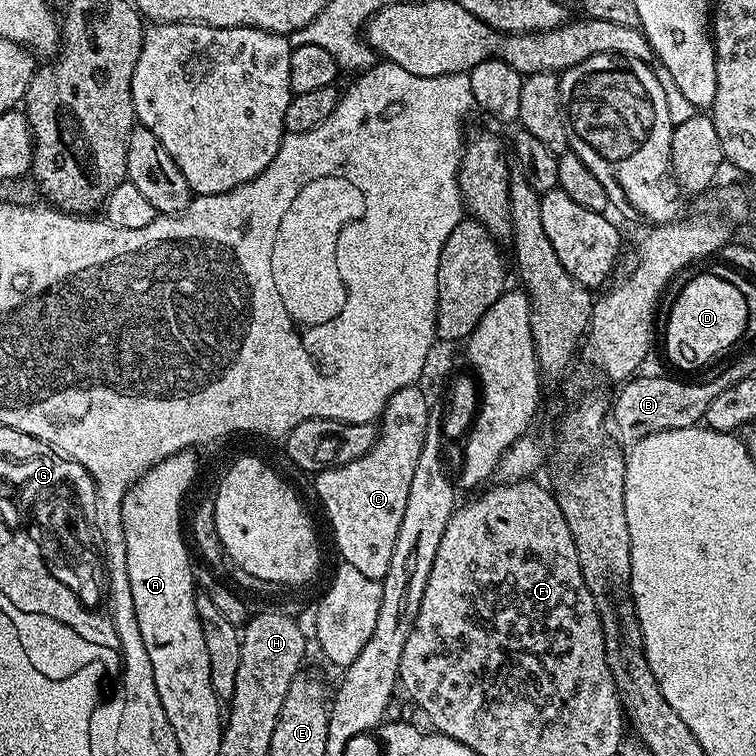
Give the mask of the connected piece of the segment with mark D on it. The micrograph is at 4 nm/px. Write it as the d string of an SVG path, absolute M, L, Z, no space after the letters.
M696 276L677 294L668 321L665 324L663 321L664 352L676 368L700 368L731 344L738 343L740 335L743 337L747 330L748 311L742 293L717 276Z

